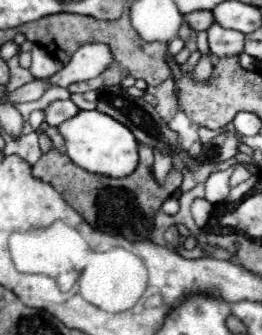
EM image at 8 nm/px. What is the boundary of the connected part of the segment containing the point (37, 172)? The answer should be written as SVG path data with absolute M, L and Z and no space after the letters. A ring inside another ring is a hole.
M140 145L140 165L138 169L122 179L106 177L106 175L92 175L72 163L66 153L60 153L56 149L50 149L40 157L40 161L32 167L32 175L36 179L44 179L46 183L52 183L56 191L66 199L68 205L72 205L94 229L110 233L110 235L124 235L132 241L144 241L150 239L150 231L154 225L154 215L158 213L160 205L180 187L182 175L178 171L172 171L166 179L166 185L158 185L152 177L152 149L146 145Z

